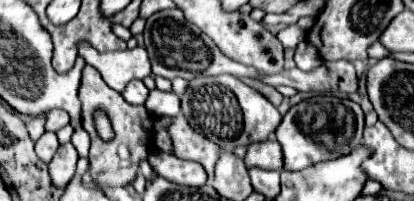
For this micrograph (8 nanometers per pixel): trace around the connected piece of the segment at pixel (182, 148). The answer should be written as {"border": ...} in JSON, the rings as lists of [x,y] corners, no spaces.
{"border":[[[178,116],[168,126],[168,134],[172,138],[172,154],[182,160],[196,160],[204,164],[208,172],[208,182],[212,182],[212,170],[216,164],[216,158],[220,154],[220,146],[208,140],[202,132],[194,130],[184,116]]]}

